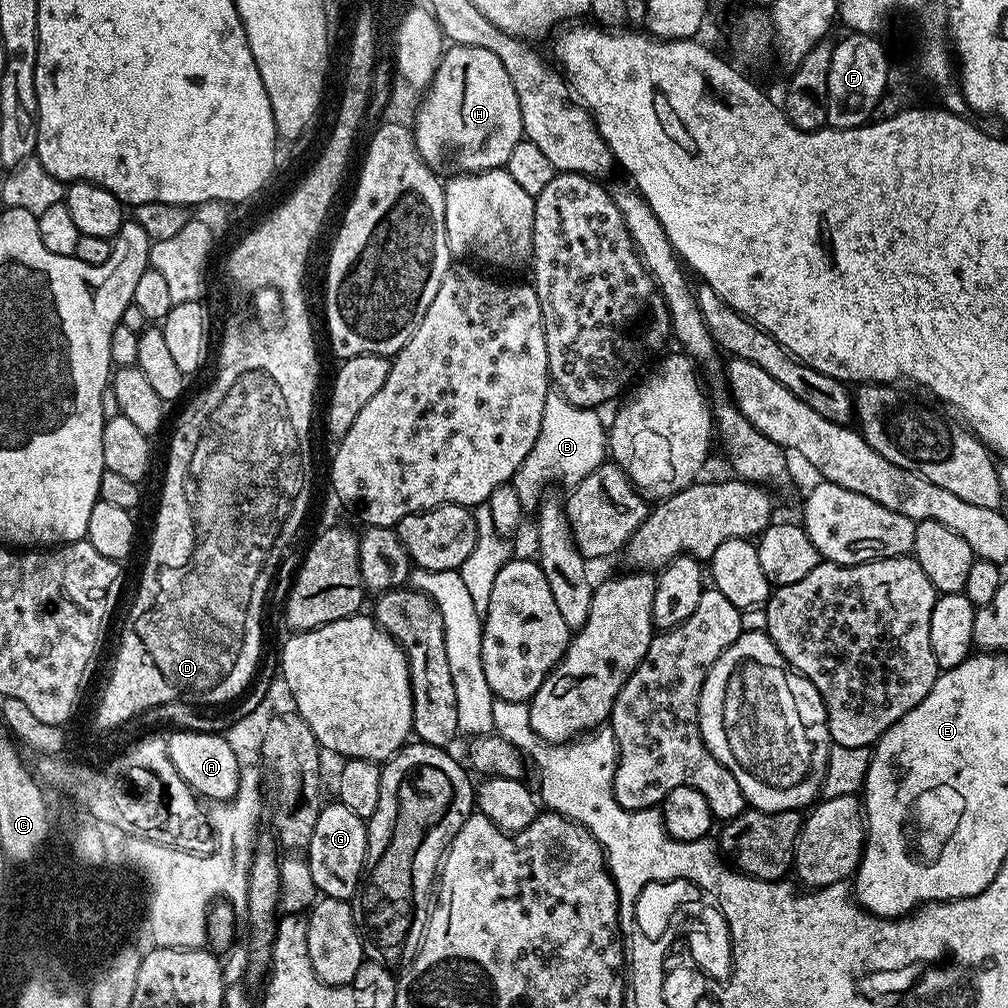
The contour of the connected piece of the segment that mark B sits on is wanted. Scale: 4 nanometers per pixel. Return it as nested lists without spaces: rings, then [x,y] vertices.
[[[549,391],[542,410],[542,426],[538,438],[510,481],[517,490],[524,510],[539,508],[545,495],[544,487],[551,480],[556,484],[574,486],[582,482],[582,478],[594,474],[594,470],[598,470],[598,466],[605,463],[609,455],[609,433],[606,431],[606,420],[600,414],[595,408],[574,406],[574,402],[570,402],[558,391]]]

